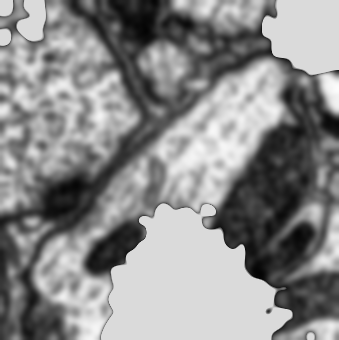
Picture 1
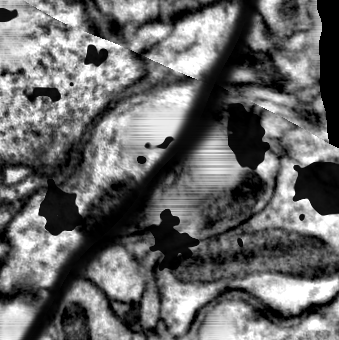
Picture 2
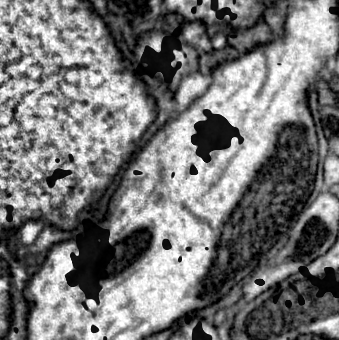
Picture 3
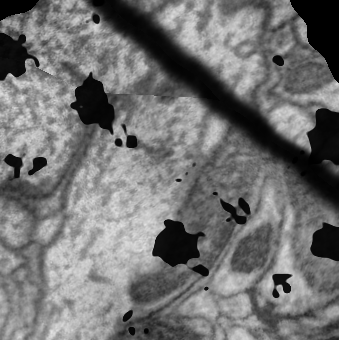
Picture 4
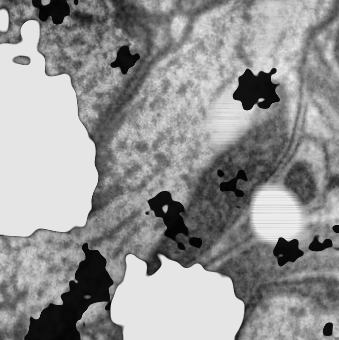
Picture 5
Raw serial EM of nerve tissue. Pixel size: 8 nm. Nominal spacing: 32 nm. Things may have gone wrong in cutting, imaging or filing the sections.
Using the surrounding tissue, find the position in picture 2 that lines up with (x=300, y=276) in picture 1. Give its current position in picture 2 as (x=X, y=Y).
(x=249, y=230)

